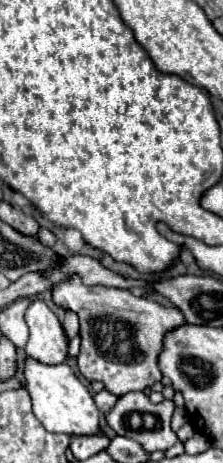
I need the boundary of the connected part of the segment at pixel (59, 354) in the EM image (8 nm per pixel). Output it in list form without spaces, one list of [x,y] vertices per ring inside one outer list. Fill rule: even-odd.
[[[34,300],[26,310],[30,340],[26,354],[42,364],[62,364],[68,356],[68,340],[56,314],[42,302]]]

